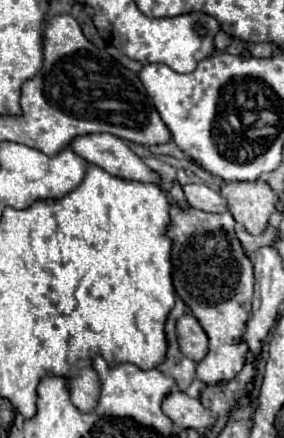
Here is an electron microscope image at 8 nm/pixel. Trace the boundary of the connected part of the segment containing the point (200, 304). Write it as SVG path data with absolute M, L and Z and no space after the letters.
M172 201L172 205L170 205L170 223L168 223L168 227L166 227L166 237L172 241L172 267L174 267L174 269L172 269L172 283L174 283L176 295L186 303L186 307L194 313L194 317L198 319L198 323L202 325L202 329L204 329L206 335L208 335L208 353L206 353L206 357L204 357L204 359L198 363L198 367L196 367L196 375L198 375L198 379L204 381L204 383L208 383L208 385L232 379L232 377L242 369L242 365L244 365L244 353L246 353L246 349L248 349L248 345L242 343L242 339L244 339L244 331L246 331L246 321L248 321L250 311L252 311L254 273L252 273L252 261L250 261L246 249L242 247L240 239L236 237L234 225L236 225L236 223L234 223L234 217L232 217L232 215L210 215L210 213L198 211L198 209L194 209L194 207L186 207L186 209L182 209L182 207L176 205L176 201Z

